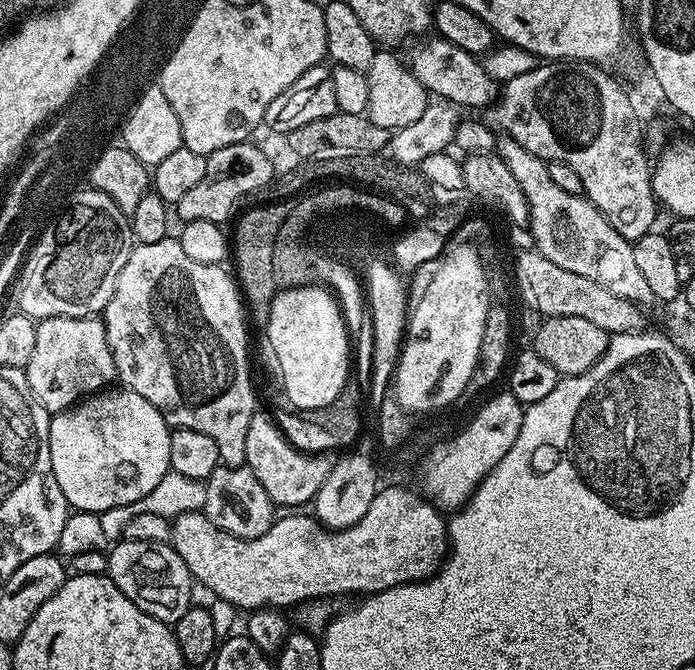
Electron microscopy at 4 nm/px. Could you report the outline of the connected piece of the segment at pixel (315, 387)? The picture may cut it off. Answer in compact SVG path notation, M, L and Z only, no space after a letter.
M305 286L281 290L272 300L266 327L268 344L276 355L284 392L293 409L326 407L334 402L350 380L348 339L350 333L335 296L326 288Z

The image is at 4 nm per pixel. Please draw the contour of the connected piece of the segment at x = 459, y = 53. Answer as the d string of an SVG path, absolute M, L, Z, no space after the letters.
M439 38L421 39L406 56L406 63L412 69L414 78L422 82L422 86L433 97L444 102L464 108L480 108L486 104L495 105L498 100L498 82L484 69L483 63L472 56L462 46L454 46L454 42Z

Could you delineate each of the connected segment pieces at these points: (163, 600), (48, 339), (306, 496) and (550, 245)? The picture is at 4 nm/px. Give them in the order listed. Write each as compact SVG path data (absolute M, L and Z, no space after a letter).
M121 539L111 545L107 553L108 568L106 574L146 614L165 622L174 622L186 614L186 610L193 603L192 588L194 581L192 572L178 558L178 554L172 549L171 543L165 542L134 542Z
M59 316L39 321L34 334L34 350L26 371L34 398L38 398L49 414L64 412L72 405L79 404L84 397L107 389L117 375L103 319L96 316Z
M257 410L250 418L250 430L246 430L246 458L244 464L262 482L273 505L285 504L285 509L296 510L299 504L315 501L318 490L326 482L334 460L328 454L313 454L295 448L283 435L279 425L264 410Z
M501 135L496 142L496 152L510 168L510 173L514 174L526 196L535 251L562 266L562 270L571 270L573 274L582 274L582 278L598 282L598 286L606 286L606 290L618 294L620 298L641 306L657 303L654 290L650 290L646 277L634 263L633 241L622 238L622 234L618 234L618 230L614 230L608 219L583 195L566 194L566 190L554 186L548 164L530 154L530 150L518 142Z

